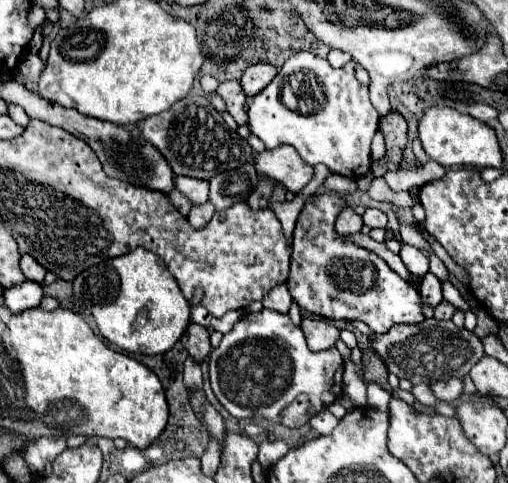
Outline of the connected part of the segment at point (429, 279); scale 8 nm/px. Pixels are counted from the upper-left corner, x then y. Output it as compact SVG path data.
M426 273L420 283L420 295L422 295L422 303L436 307L442 301L440 279L436 279L436 275L432 275L432 273Z

